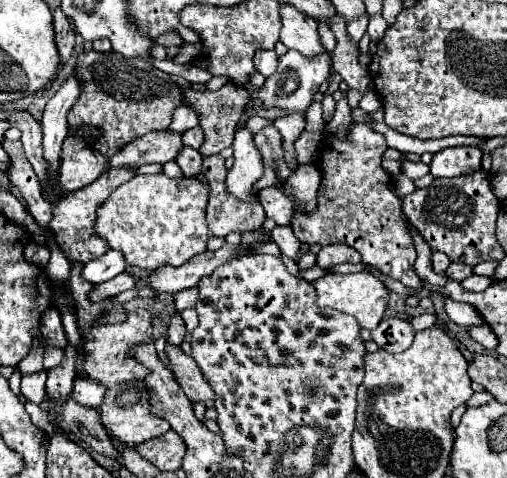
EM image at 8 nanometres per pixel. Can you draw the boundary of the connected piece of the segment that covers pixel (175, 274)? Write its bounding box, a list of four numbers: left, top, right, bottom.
[149,244,239,294]

